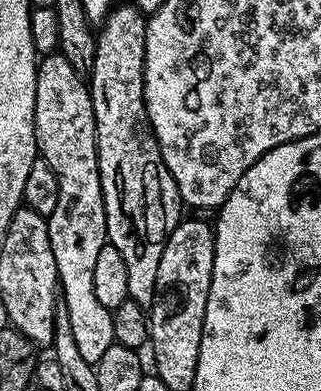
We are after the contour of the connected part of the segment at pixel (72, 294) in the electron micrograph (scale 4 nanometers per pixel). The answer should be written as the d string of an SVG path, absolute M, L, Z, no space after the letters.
M61 51L38 60L34 137L41 159L52 166L60 182L60 199L47 219L52 254L56 254L61 303L68 306L68 322L76 337L76 347L84 362L96 365L100 357L115 344L112 334L113 311L96 298L93 270L106 239L106 211L100 186L96 122L87 81L68 62Z

